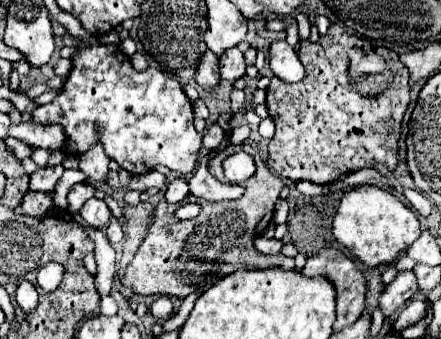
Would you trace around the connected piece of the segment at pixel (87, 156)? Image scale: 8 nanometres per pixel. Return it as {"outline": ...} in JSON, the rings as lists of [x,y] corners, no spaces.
{"outline":[[[93,146],[93,150],[79,156],[79,170],[97,184],[105,184],[109,176],[109,158],[101,150],[101,146]]]}

